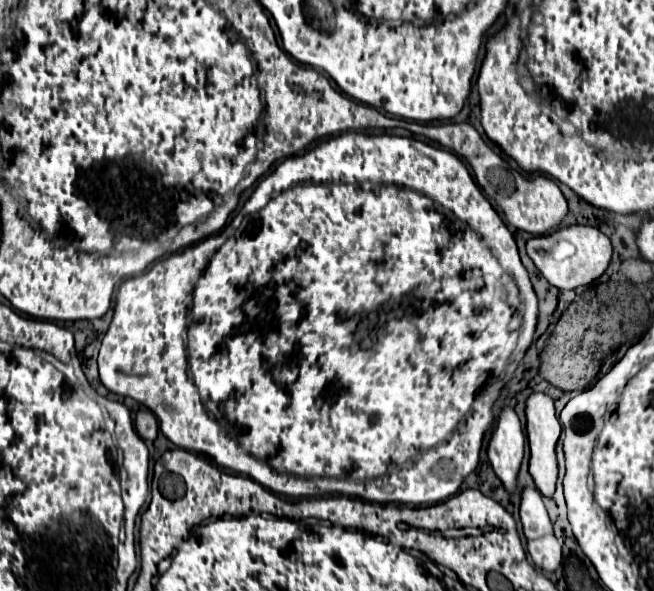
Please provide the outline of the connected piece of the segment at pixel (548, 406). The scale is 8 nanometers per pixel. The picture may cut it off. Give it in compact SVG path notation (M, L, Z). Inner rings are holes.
M532 392L526 400L526 432L528 432L528 440L530 440L530 450L532 450L532 458L530 458L530 474L534 478L536 488L540 490L540 494L544 496L552 496L554 494L554 486L556 486L556 478L558 478L558 464L556 464L556 442L560 438L560 422L556 418L554 412L554 400L544 394L544 392Z

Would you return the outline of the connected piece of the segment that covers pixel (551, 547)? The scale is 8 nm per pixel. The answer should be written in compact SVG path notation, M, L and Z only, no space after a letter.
M542 536L528 540L528 552L534 564L542 570L556 570L562 564L562 548L554 536Z

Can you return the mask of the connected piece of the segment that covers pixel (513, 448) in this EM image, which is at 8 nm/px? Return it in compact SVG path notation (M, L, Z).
M504 406L500 410L486 452L496 476L508 490L514 490L524 456L524 434L520 418L510 406Z

